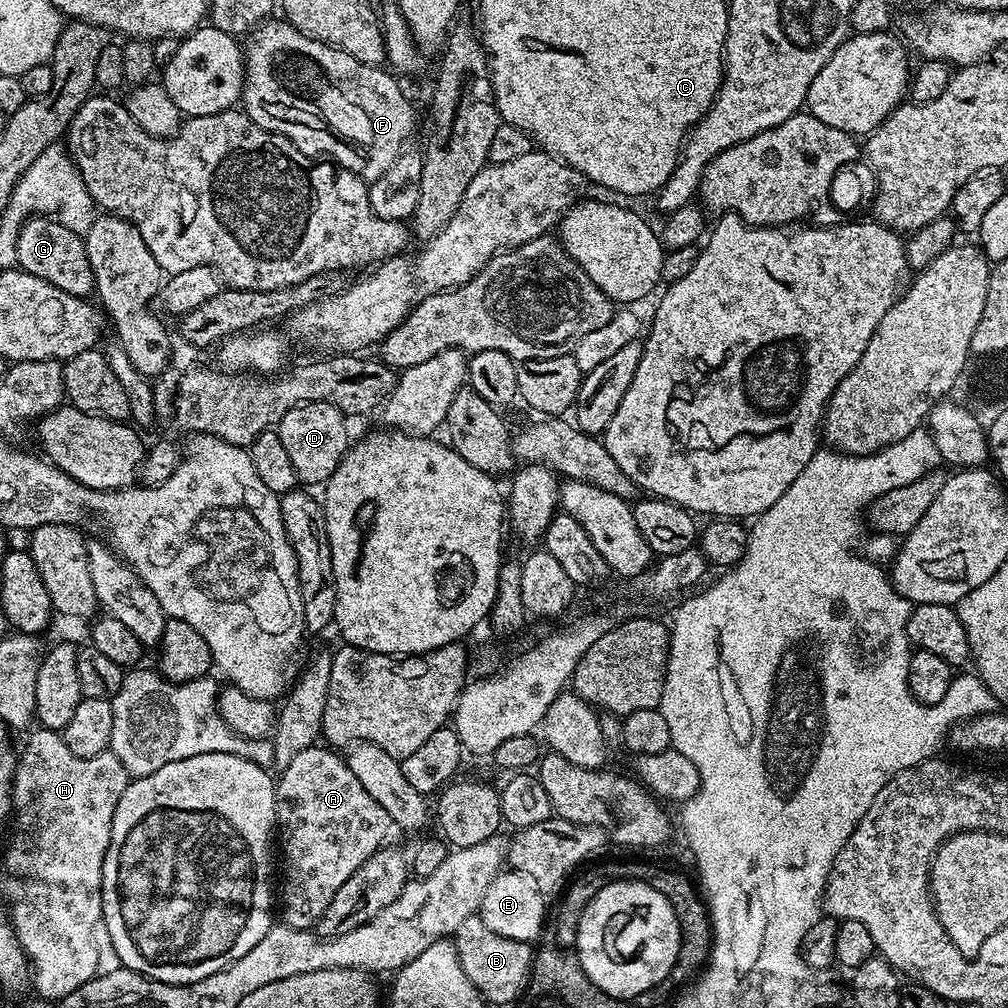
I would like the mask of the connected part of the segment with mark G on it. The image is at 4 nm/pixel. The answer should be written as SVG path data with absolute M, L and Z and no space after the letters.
M33 214L20 226L16 243L16 264L23 271L34 274L34 278L42 278L42 282L50 282L50 286L66 290L66 294L88 298L93 295L96 279L84 242L85 237L80 232L62 226L53 217Z

